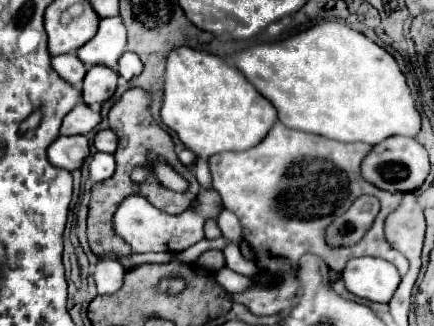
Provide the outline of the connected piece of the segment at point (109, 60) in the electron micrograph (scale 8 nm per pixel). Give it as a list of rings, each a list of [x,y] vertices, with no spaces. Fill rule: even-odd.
[[[121,17],[101,19],[97,35],[77,49],[77,57],[89,69],[95,65],[105,65],[117,71],[117,61],[127,45],[127,31]]]

